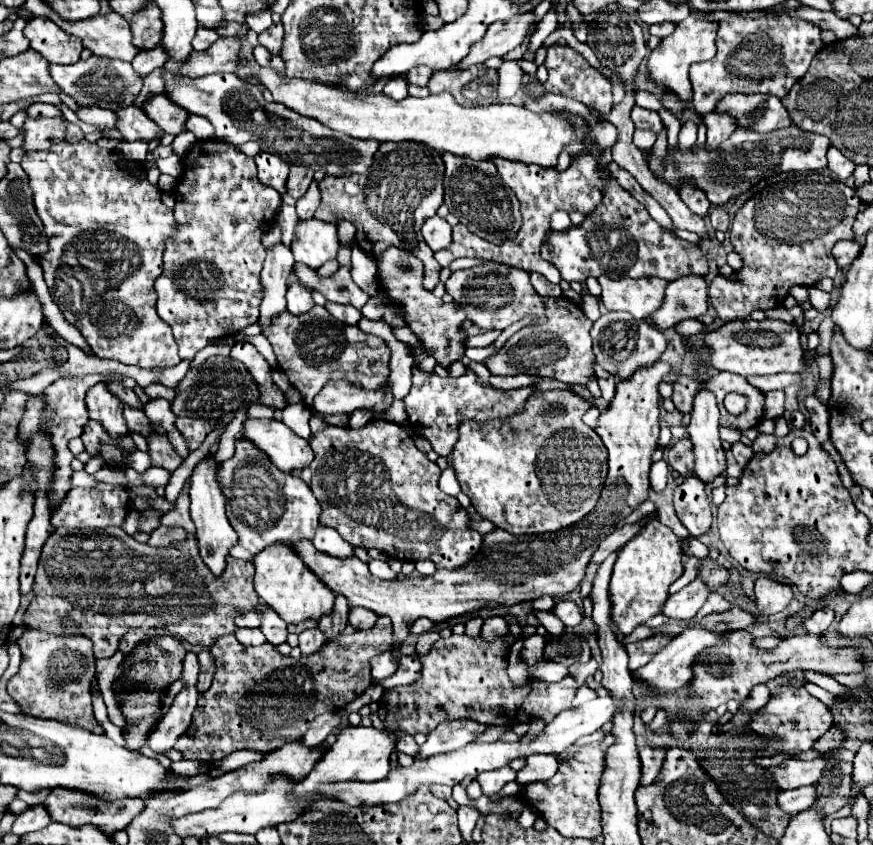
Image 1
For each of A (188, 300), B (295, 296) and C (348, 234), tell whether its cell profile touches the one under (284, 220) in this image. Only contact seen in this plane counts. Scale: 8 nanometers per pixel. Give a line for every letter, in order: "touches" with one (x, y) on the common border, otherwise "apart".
A: touches (276, 212)
B: apart
C: apart

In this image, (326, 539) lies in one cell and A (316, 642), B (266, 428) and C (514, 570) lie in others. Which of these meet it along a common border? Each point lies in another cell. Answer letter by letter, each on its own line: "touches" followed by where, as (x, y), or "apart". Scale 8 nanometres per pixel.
A: apart
B: apart
C: touches (327, 553)

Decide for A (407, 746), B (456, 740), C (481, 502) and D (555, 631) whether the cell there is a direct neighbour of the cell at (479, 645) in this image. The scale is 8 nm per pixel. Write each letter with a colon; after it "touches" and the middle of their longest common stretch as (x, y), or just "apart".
A: touches (403, 730)
B: touches (458, 719)
C: apart
D: apart

